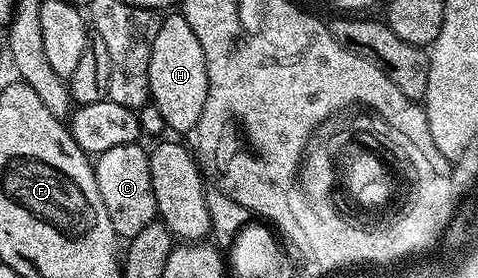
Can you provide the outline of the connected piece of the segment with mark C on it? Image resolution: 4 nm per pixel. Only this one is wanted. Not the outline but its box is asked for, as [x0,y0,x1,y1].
[94,142,158,241]

